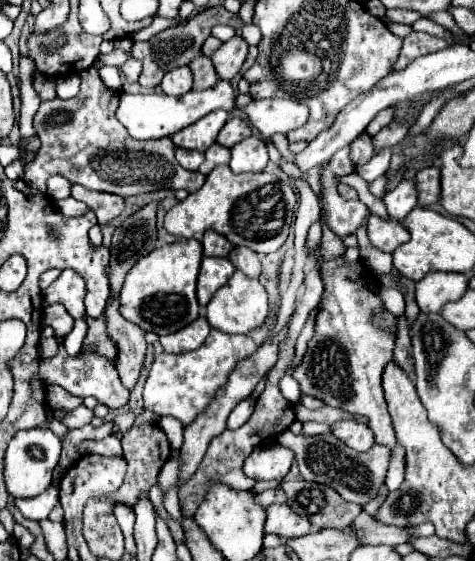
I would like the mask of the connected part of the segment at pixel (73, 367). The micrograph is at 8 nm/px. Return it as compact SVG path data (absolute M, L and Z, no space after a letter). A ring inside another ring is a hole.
M60 346L58 354L54 358L40 360L38 378L44 384L58 384L58 386L66 388L70 394L80 396L80 398L94 396L98 402L106 404L112 410L126 406L128 404L128 398L130 398L130 392L122 386L120 376L118 376L118 370L112 366L112 362L108 362L106 358L102 358L98 354L86 354L86 356L74 356L74 358L70 358L62 350L62 346Z

